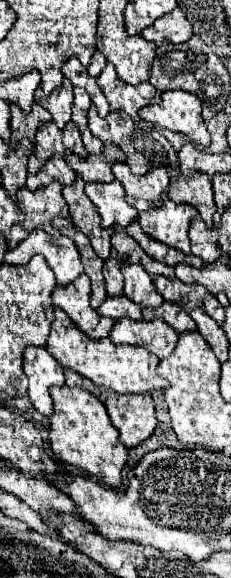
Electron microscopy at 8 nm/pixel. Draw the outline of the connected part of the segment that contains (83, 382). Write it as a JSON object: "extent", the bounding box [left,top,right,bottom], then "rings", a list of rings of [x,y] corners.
{"extent":[64,369,156,449],"rings":[[[64,369],[64,375],[66,375],[66,385],[68,387],[82,387],[90,393],[94,393],[108,409],[108,415],[110,415],[110,421],[112,425],[120,431],[120,441],[130,449],[130,447],[136,447],[140,445],[144,439],[148,439],[156,427],[156,409],[154,409],[154,403],[152,403],[152,397],[150,393],[138,393],[138,395],[122,395],[122,393],[114,393],[112,389],[102,389],[98,385],[94,385],[90,379],[74,373],[72,369]]]}

